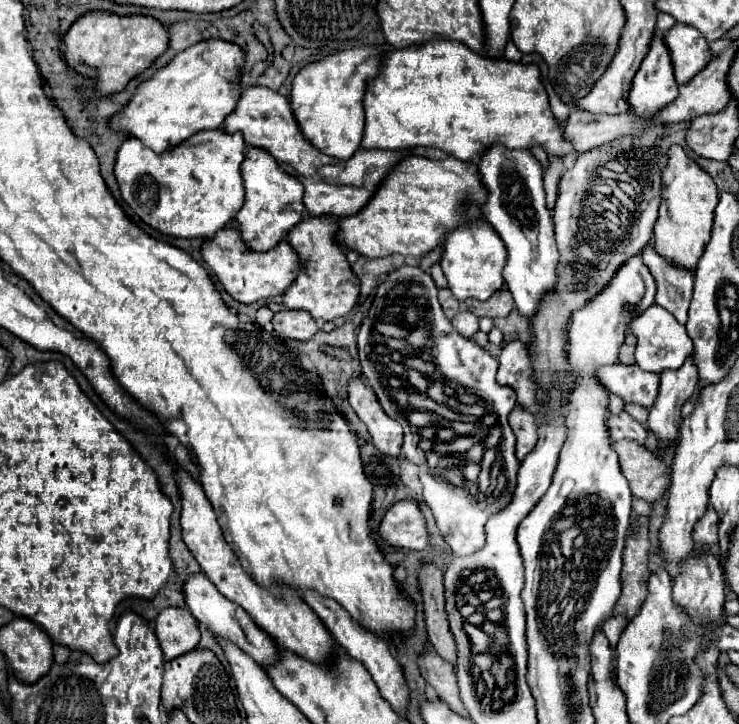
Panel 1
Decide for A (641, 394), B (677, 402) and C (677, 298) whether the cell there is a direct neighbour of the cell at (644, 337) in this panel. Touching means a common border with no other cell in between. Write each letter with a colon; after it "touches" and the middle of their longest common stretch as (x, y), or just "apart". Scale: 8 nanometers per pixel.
A: touches (646, 369)
B: touches (677, 368)
C: touches (670, 313)

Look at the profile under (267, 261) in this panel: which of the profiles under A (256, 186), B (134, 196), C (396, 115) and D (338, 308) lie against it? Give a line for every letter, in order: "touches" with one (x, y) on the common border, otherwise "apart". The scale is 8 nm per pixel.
A: touches (248, 247)
B: touches (216, 231)
C: apart
D: touches (298, 266)

